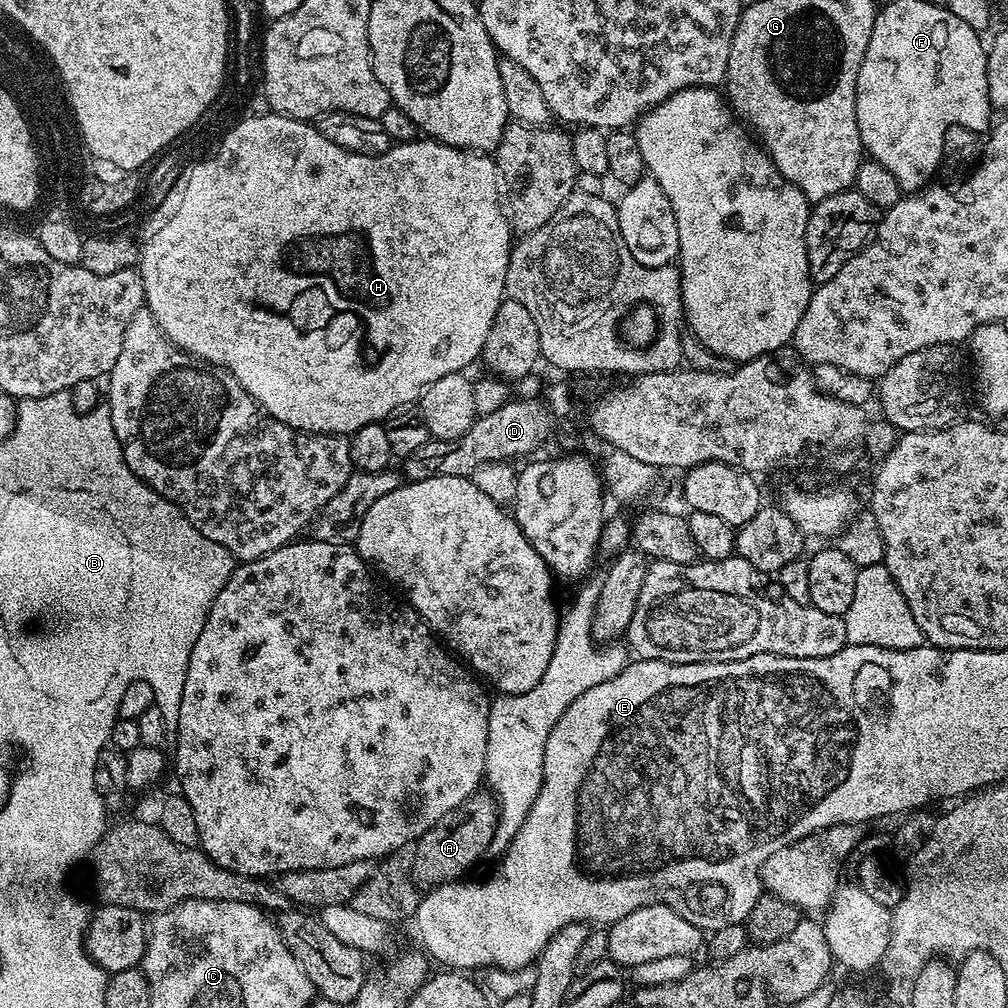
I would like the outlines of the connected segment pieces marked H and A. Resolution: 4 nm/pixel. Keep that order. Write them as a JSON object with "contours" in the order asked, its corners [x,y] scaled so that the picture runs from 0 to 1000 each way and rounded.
{"contours":[[[[267,113],[265,115],[243,114],[222,135],[218,148],[210,156],[196,160],[191,166],[186,167],[170,185],[165,194],[160,198],[155,208],[150,212],[139,235],[143,249],[137,257],[137,269],[143,281],[143,301],[153,312],[157,323],[182,349],[187,349],[193,356],[200,357],[204,361],[215,361],[217,365],[223,365],[230,369],[236,379],[240,379],[240,387],[248,391],[254,400],[262,406],[266,413],[276,415],[276,419],[288,422],[299,429],[323,429],[326,431],[348,431],[364,421],[376,421],[384,418],[384,413],[392,405],[400,401],[412,402],[417,392],[425,386],[425,382],[435,375],[442,375],[447,369],[460,369],[464,367],[471,357],[477,356],[482,339],[482,331],[486,331],[486,323],[490,323],[490,312],[494,312],[494,304],[501,298],[502,268],[508,255],[510,245],[510,231],[507,221],[498,205],[498,180],[496,170],[492,168],[492,160],[487,154],[478,151],[469,151],[459,147],[451,147],[445,143],[438,143],[428,137],[414,137],[405,143],[390,142],[379,153],[374,155],[360,155],[351,153],[347,149],[339,149],[339,145],[331,145],[327,137],[323,137],[317,131],[313,122],[293,119],[287,115]]],[[[473,784],[458,800],[454,800],[442,812],[438,812],[423,827],[412,834],[413,846],[409,849],[409,865],[412,876],[417,879],[447,877],[459,870],[463,861],[468,861],[476,853],[476,848],[488,840],[492,826],[494,803],[492,792],[484,784]]]]}

